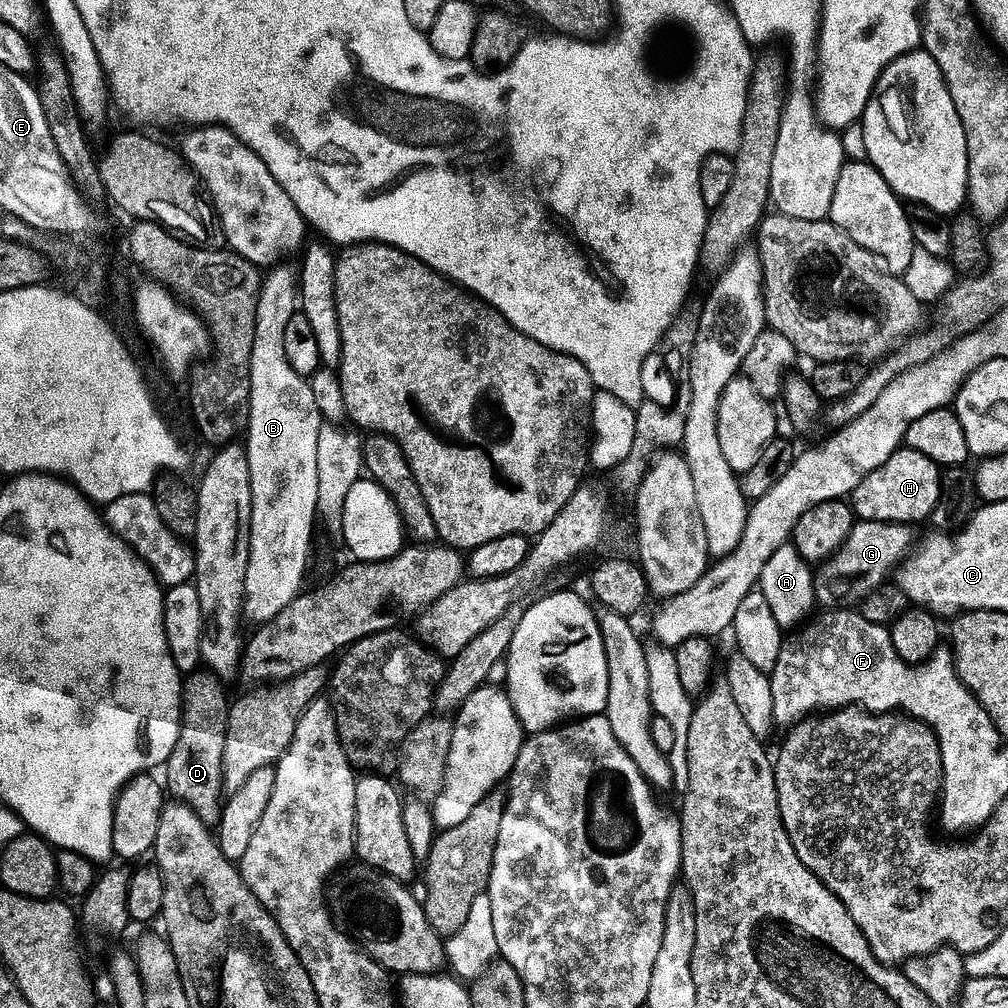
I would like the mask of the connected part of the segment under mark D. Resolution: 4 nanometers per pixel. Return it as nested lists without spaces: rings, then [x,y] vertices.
[[[197,670],[183,681],[180,733],[174,754],[170,754],[166,765],[166,788],[171,799],[186,804],[208,826],[217,823],[225,795],[224,759],[230,699],[224,688],[227,688],[225,683],[207,670]]]

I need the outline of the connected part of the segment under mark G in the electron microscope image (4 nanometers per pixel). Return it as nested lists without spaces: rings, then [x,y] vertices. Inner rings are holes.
[[[869,520],[853,524],[848,541],[836,551],[836,555],[819,565],[815,573],[815,603],[824,610],[848,610],[863,604],[869,596],[883,588],[913,551],[912,532],[913,529],[906,524],[883,524]]]

